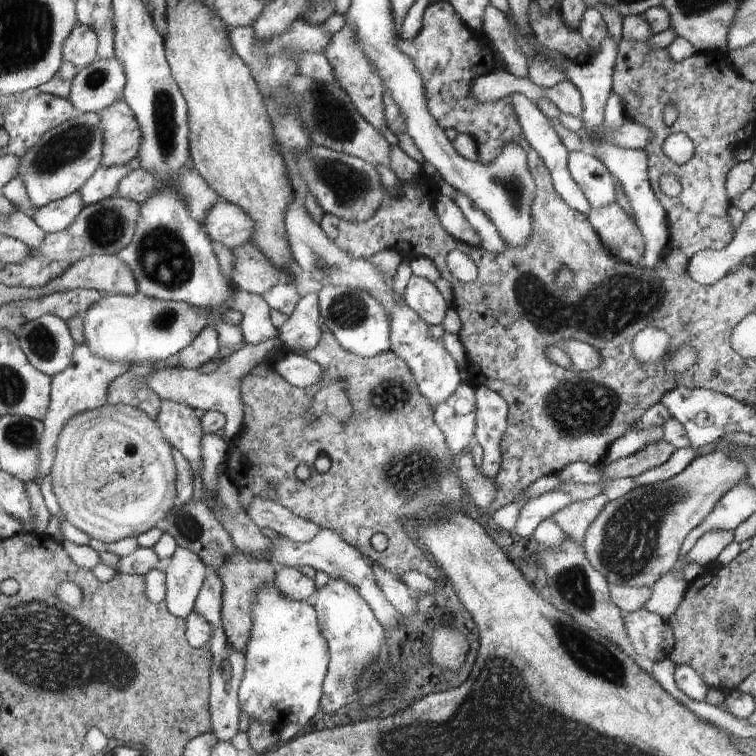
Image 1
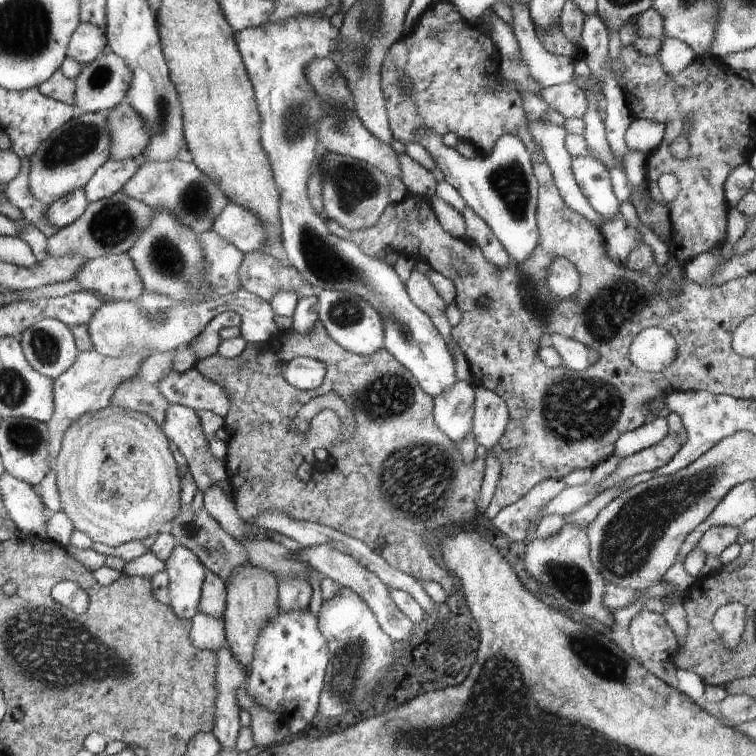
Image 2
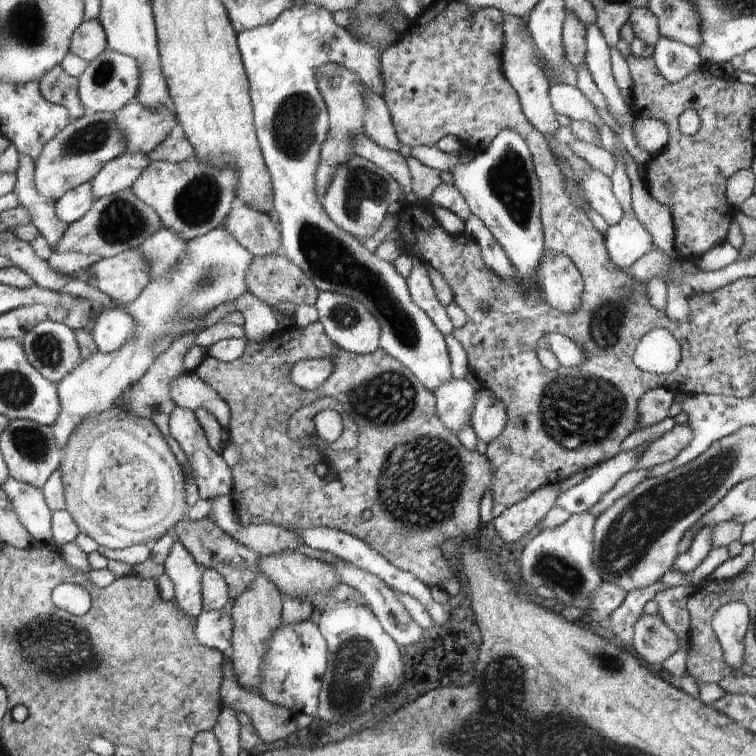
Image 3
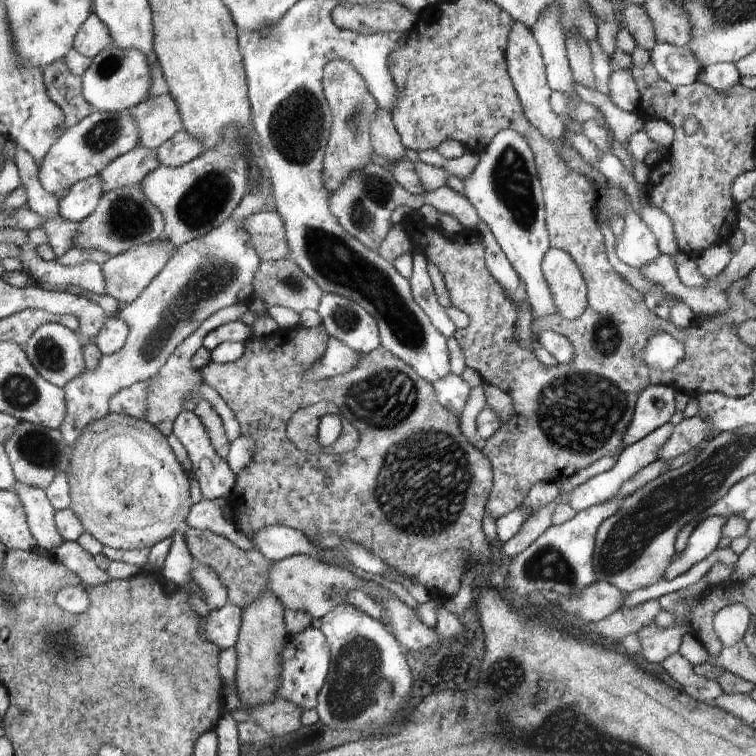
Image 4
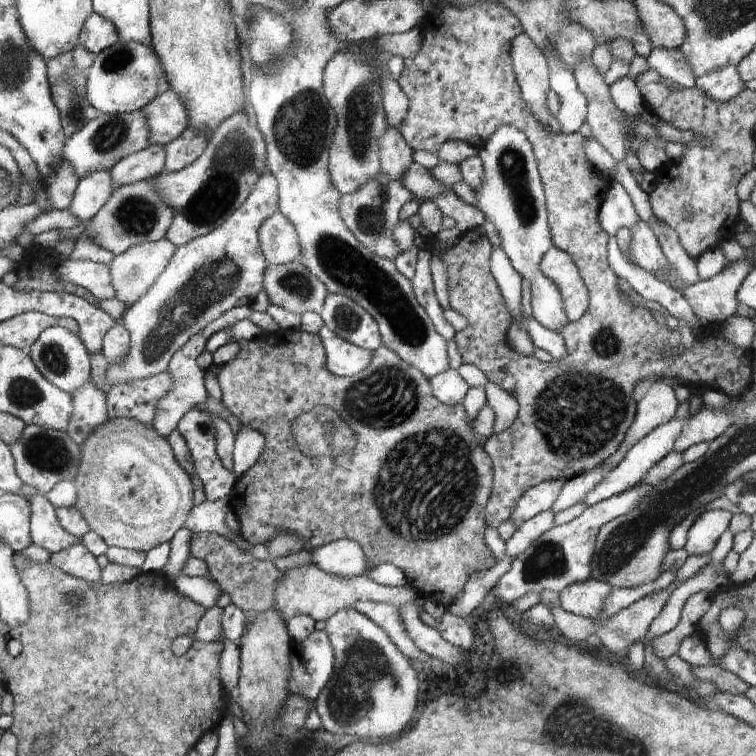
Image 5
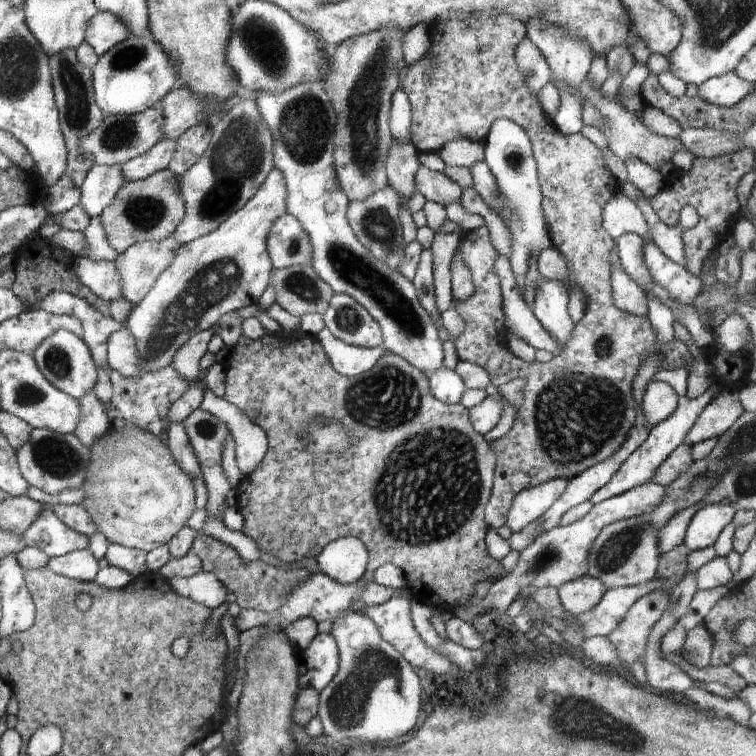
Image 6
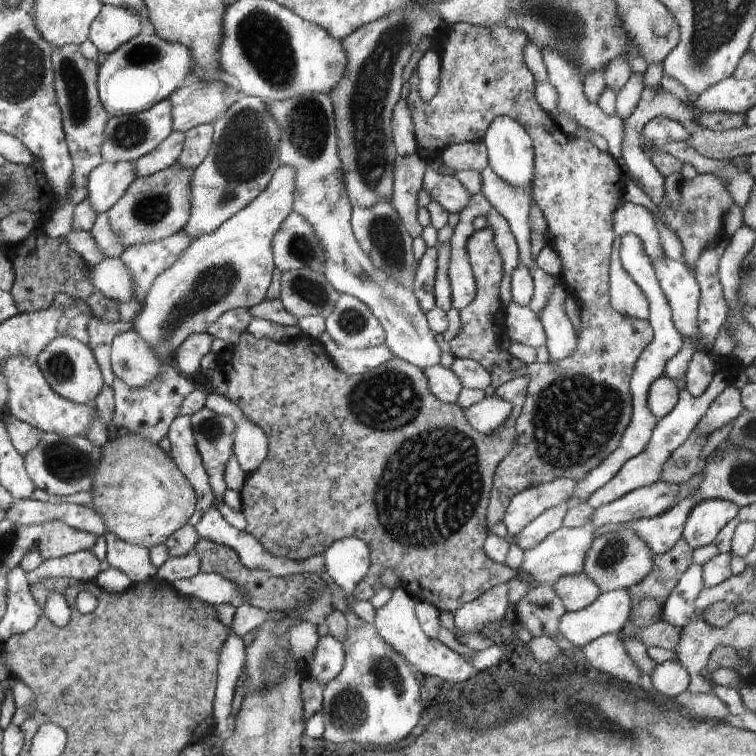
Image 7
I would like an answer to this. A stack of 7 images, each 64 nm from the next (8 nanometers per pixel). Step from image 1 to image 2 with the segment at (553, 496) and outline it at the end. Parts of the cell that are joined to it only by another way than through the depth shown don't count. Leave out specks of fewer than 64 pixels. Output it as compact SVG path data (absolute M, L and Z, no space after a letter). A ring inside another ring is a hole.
M613 454L610 458L604 460L600 464L593 466L590 479L580 485L565 486L556 498L552 498L552 502L542 506L544 515L548 514L572 514L578 508L584 508L590 500L594 500L600 494L598 486L602 486L602 480L608 478L610 474L616 472L618 464L620 464L620 456Z

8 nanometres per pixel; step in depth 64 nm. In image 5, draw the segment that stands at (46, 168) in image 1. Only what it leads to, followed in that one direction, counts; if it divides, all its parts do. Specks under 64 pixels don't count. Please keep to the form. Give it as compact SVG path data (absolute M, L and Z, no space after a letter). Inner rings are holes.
M141 110L123 114L101 113L85 123L76 133L65 138L61 149L60 165L67 161L80 179L84 179L95 171L108 171L130 154L147 148L150 145L148 133L146 116Z

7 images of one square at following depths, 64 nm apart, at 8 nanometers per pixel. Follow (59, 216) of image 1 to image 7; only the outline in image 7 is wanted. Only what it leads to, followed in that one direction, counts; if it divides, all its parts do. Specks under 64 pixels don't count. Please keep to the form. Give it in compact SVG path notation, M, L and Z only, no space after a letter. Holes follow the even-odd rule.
M125 161L120 163L103 163L94 168L87 179L87 202L90 204L94 213L106 213L116 202L120 201L123 193L130 184L138 177L133 172L133 162Z

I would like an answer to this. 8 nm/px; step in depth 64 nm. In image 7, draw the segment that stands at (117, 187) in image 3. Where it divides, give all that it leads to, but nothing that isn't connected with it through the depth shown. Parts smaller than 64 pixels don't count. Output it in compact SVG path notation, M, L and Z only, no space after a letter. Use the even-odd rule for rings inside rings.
M172 132L155 150L133 162L136 177L148 177L176 164L182 152L184 133Z

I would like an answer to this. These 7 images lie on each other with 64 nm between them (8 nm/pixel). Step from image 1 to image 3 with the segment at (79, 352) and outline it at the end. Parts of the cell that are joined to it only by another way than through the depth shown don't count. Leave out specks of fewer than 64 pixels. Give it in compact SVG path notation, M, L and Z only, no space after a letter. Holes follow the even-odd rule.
M223 225L204 236L187 241L186 244L186 254L180 258L180 262L176 262L174 268L170 268L170 274L166 278L150 280L134 302L121 306L136 322L132 340L128 340L113 353L98 351L88 360L81 360L68 376L55 384L60 398L60 416L51 428L58 448L65 448L70 434L88 416L92 416L94 412L106 412L124 389L142 380L154 360L162 352L166 352L176 338L182 336L182 324L186 322L186 318L198 318L200 314L234 302L248 292L246 272L254 256L244 246L240 246Z

